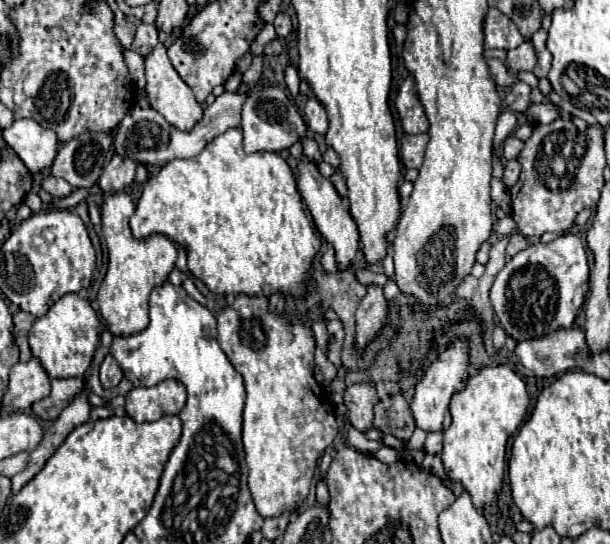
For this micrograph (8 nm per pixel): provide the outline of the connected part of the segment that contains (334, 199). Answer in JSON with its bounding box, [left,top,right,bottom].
[296,157,360,271]

